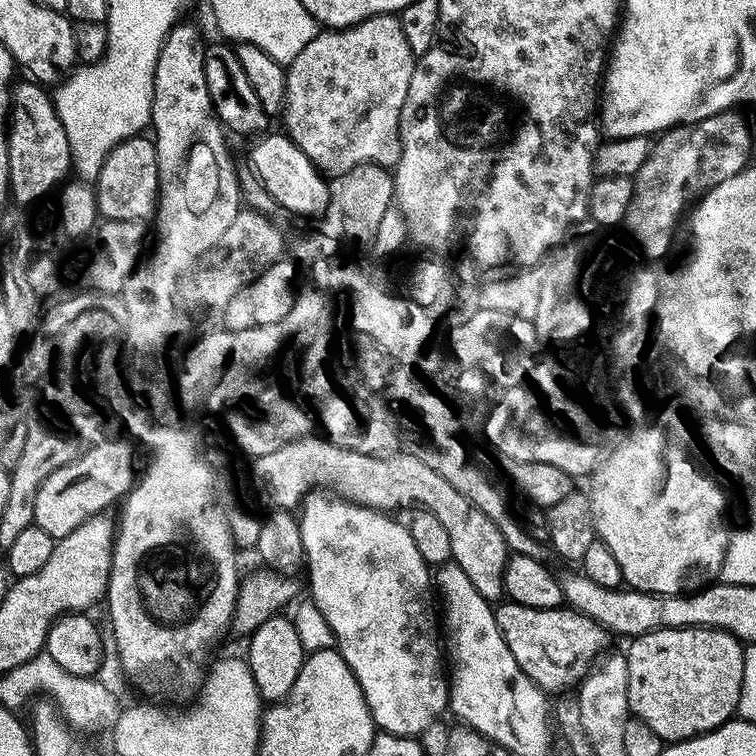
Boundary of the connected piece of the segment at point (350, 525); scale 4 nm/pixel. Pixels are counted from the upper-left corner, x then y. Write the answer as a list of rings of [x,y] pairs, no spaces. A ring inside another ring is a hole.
[[[315,490],[308,493],[299,505],[300,518],[298,516],[299,534],[304,547],[304,564],[308,568],[308,588],[312,602],[324,616],[327,631],[337,636],[334,641],[344,661],[350,666],[350,670],[356,676],[360,689],[368,703],[368,709],[372,712],[373,725],[381,732],[389,732],[395,736],[419,737],[420,732],[434,720],[441,719],[445,715],[450,704],[450,684],[446,679],[446,668],[440,665],[440,640],[436,637],[436,612],[432,609],[432,592],[434,596],[434,576],[430,566],[418,554],[418,546],[414,546],[414,538],[407,527],[404,528],[387,511],[377,511],[367,508],[366,505],[353,504],[348,500],[341,499],[337,495],[329,494],[324,490]],[[356,532],[364,532],[364,537],[359,540]]]

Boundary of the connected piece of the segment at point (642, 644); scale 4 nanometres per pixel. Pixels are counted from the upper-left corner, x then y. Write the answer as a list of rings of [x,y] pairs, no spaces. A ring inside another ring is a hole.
[[[659,628],[653,632],[647,632],[635,637],[632,644],[626,649],[628,657],[628,711],[635,719],[646,722],[654,734],[665,742],[678,740],[693,740],[695,736],[701,736],[707,732],[713,732],[718,726],[722,726],[733,715],[734,710],[740,707],[740,683],[744,677],[744,650],[745,645],[735,636],[724,632],[721,628]]]

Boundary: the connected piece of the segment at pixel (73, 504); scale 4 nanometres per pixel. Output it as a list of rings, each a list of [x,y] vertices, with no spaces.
[[[124,440],[97,441],[87,447],[77,459],[47,476],[46,482],[39,488],[35,498],[33,523],[37,524],[40,529],[46,530],[55,540],[65,537],[66,534],[77,529],[82,522],[105,513],[114,502],[127,497],[135,482],[133,448]]]

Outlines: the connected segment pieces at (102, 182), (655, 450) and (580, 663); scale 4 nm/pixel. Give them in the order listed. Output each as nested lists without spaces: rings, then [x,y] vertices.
[[[144,134],[131,136],[108,155],[95,187],[99,215],[104,220],[143,221],[144,195],[155,193],[158,188],[156,149],[153,141],[146,137]]]
[[[637,427],[635,429],[637,432],[630,433],[625,440],[623,437],[613,447],[611,454],[604,459],[603,464],[595,473],[594,481],[596,480],[596,485],[590,488],[590,495],[596,535],[606,546],[610,546],[610,551],[614,553],[614,559],[618,561],[618,566],[622,566],[624,584],[629,589],[637,592],[657,592],[659,596],[688,594],[699,589],[707,581],[704,580],[707,576],[715,577],[719,573],[721,562],[724,560],[724,552],[728,548],[728,537],[730,535],[730,528],[724,525],[724,496],[720,493],[719,486],[692,461],[691,454],[678,441],[671,440],[660,428],[644,427]]]
[[[504,602],[499,607],[495,609],[496,624],[504,635],[510,654],[514,654],[514,662],[518,662],[520,669],[545,694],[575,689],[588,675],[594,659],[605,651],[604,643],[610,639],[609,633],[597,620],[567,606],[531,608]]]

